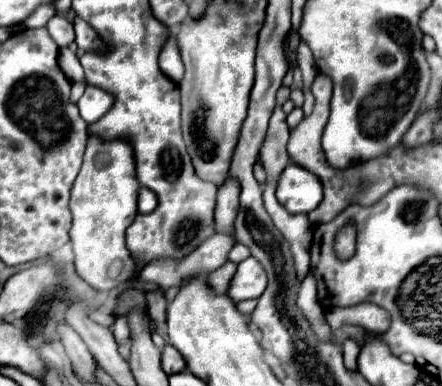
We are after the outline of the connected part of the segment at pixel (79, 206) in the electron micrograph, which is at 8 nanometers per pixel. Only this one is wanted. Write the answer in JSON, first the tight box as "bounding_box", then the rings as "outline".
{"bounding_box":[71,138,139,292],"outline":[[[89,138],[81,172],[71,192],[71,244],[75,254],[75,270],[93,290],[107,292],[133,276],[135,264],[125,246],[125,230],[137,216],[139,182],[135,178],[135,160],[127,140],[103,142]]]}

